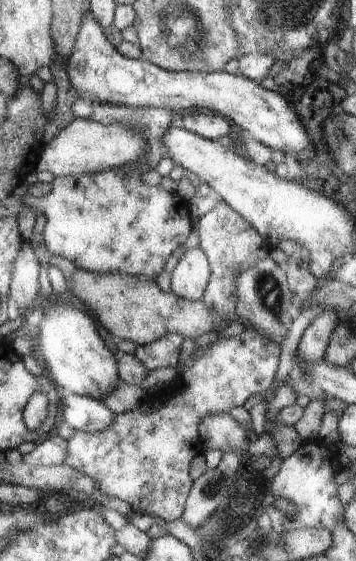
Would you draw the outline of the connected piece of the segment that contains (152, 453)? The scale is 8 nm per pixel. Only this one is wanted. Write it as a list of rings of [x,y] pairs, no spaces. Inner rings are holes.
[[[245,329],[237,336],[229,338],[214,336],[213,339],[217,339],[213,344],[205,340],[207,350],[204,352],[203,349],[201,356],[177,380],[164,385],[159,391],[146,393],[135,410],[117,413],[111,425],[96,433],[75,431],[66,440],[66,455],[61,463],[87,475],[103,494],[127,502],[136,513],[152,514],[163,522],[178,518],[192,485],[192,478],[188,473],[190,460],[207,448],[198,433],[201,419],[213,413],[228,414],[234,406],[242,406],[247,400],[266,395],[274,382],[280,353],[277,345],[255,329]]]

